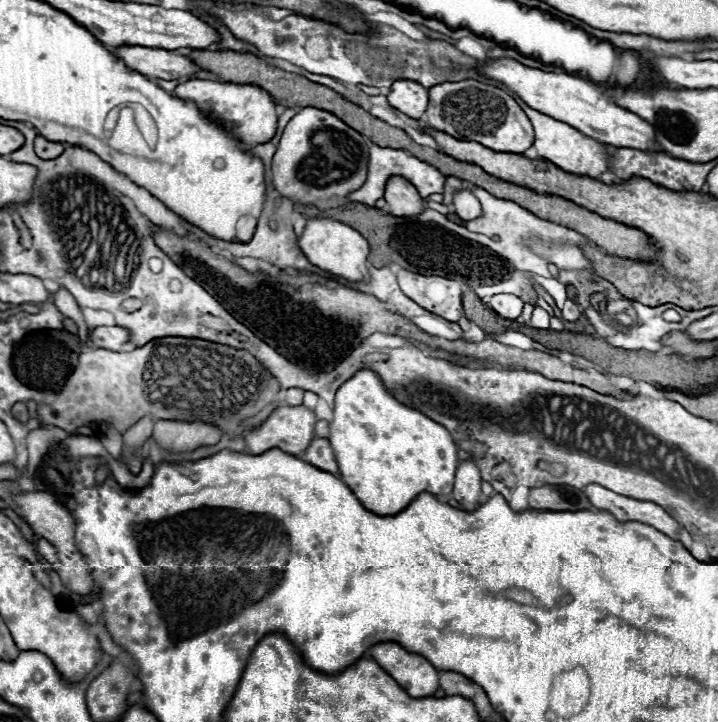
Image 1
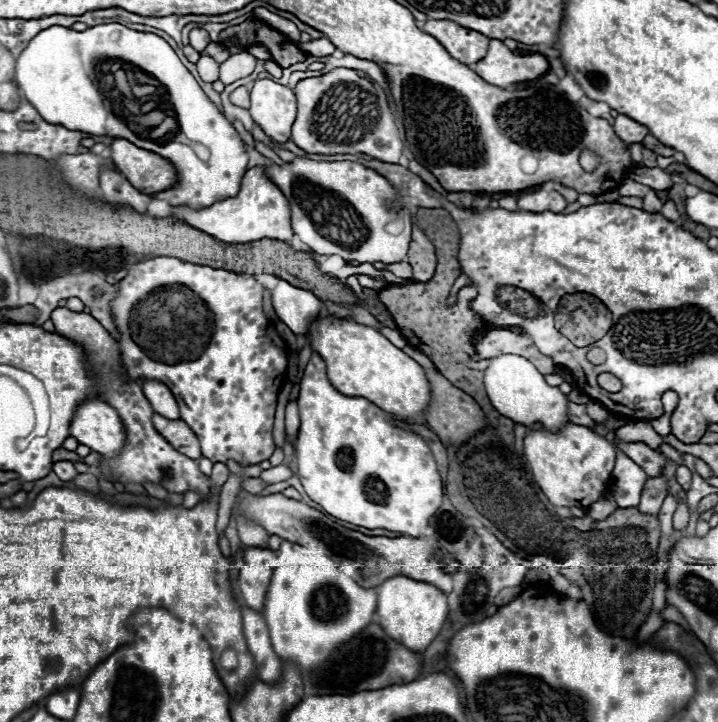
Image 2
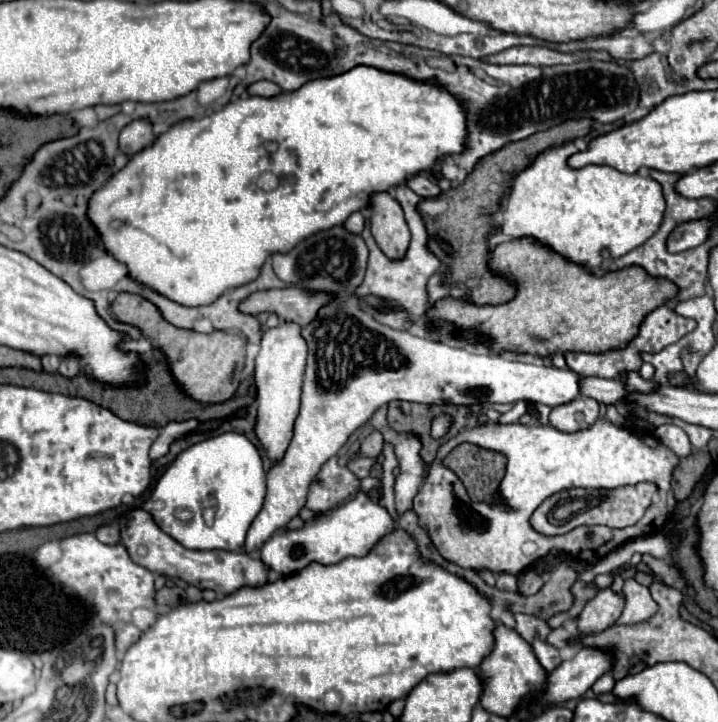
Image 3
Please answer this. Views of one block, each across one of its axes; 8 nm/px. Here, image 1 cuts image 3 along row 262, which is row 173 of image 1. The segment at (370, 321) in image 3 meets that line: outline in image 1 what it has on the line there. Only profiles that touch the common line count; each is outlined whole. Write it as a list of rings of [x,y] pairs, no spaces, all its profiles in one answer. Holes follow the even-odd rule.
[[[304,108],[300,110],[286,126],[278,150],[272,160],[272,178],[274,186],[280,194],[292,198],[296,204],[314,204],[320,210],[328,208],[330,198],[346,198],[350,192],[358,190],[366,182],[366,168],[368,168],[368,146],[364,136],[346,126],[342,120],[334,118],[334,114],[318,108]]]

